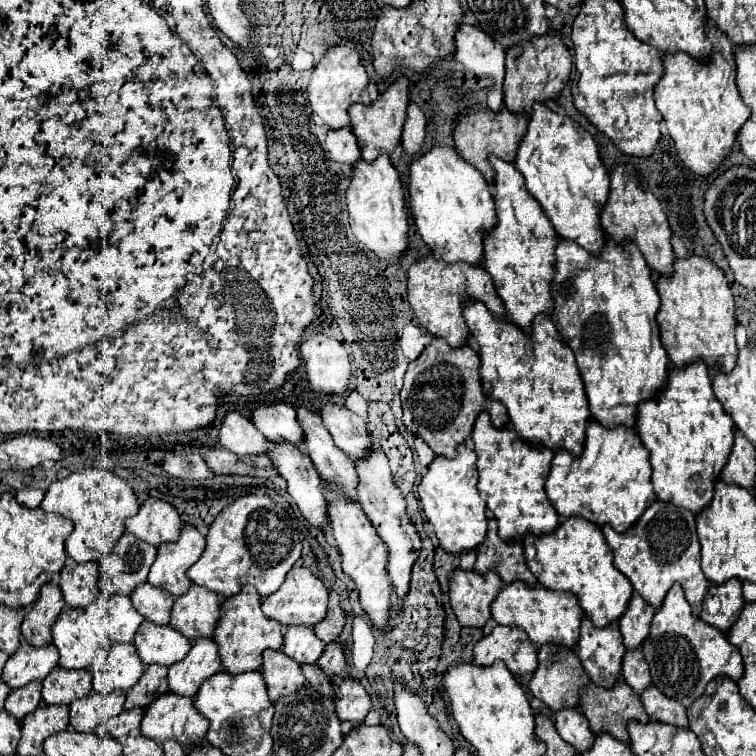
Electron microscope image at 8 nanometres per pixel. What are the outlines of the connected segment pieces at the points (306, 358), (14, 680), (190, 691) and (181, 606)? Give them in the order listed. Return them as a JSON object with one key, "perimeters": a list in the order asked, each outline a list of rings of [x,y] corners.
{"perimeters":[[[[314,333],[300,345],[300,357],[316,393],[342,397],[352,391],[350,357],[342,343],[322,333]]],[[[22,643],[22,649],[8,659],[2,681],[10,689],[20,689],[30,681],[44,681],[50,671],[58,665],[58,649],[46,645],[46,649],[34,649],[28,643]]],[[[194,641],[186,659],[168,669],[170,691],[182,697],[194,697],[200,685],[218,671],[222,671],[222,665],[216,643]]],[[[192,585],[190,591],[174,601],[170,625],[190,641],[200,637],[212,637],[214,627],[220,619],[220,597]]]]}

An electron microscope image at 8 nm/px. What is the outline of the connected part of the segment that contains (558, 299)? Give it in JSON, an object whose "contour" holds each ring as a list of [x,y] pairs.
{"contour":[[[608,239],[600,257],[586,253],[586,249],[576,243],[560,241],[556,247],[556,257],[556,277],[552,281],[554,311],[550,319],[566,345],[576,355],[576,365],[586,385],[592,419],[606,429],[618,425],[634,427],[638,405],[642,401],[654,399],[654,395],[664,389],[670,369],[668,355],[660,343],[660,329],[656,323],[660,299],[652,283],[650,269],[642,253],[638,253],[634,243],[630,241],[626,241],[624,245],[616,245],[612,239]]]}

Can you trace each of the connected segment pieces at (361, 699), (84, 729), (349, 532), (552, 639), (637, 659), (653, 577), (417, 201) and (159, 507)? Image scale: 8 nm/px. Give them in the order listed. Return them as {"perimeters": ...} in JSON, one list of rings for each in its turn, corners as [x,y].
{"perimeters":[[[[334,677],[332,679],[332,687],[336,691],[336,715],[338,719],[344,723],[350,723],[352,729],[356,729],[358,725],[364,723],[368,711],[372,709],[372,701],[370,695],[366,693],[366,689],[360,685],[360,681],[356,679],[342,679],[342,677]]],[[[94,693],[70,705],[70,727],[80,733],[92,733],[98,725],[124,711],[124,693],[110,693],[102,697]]],[[[324,489],[326,497],[330,501],[330,521],[332,521],[332,533],[334,539],[340,545],[342,553],[342,569],[346,575],[350,575],[360,591],[360,607],[368,615],[372,627],[384,631],[390,621],[392,611],[392,581],[388,577],[386,565],[388,565],[388,549],[386,543],[380,539],[376,529],[372,527],[370,519],[364,515],[360,505],[350,505],[350,501],[338,501],[336,493],[330,493],[330,489]]],[[[514,583],[514,585],[502,587],[502,591],[498,593],[498,597],[490,609],[492,609],[492,617],[498,625],[524,629],[526,635],[530,637],[530,641],[536,645],[556,643],[556,645],[566,645],[568,649],[572,649],[580,639],[580,623],[582,623],[584,611],[572,593],[548,591],[540,585],[530,589],[522,583]]],[[[640,649],[626,651],[622,661],[622,677],[638,695],[650,685],[650,671]]],[[[656,501],[646,509],[646,513],[638,519],[638,525],[634,525],[630,533],[614,533],[610,525],[606,525],[602,533],[606,537],[606,543],[614,551],[614,567],[630,579],[634,591],[648,605],[660,609],[668,589],[674,583],[680,583],[692,607],[692,615],[700,615],[710,583],[700,569],[700,541],[696,535],[696,519],[688,509],[678,509],[676,505]]],[[[432,147],[426,155],[416,157],[410,165],[410,211],[414,217],[414,223],[424,239],[424,243],[432,249],[432,255],[436,259],[442,259],[446,263],[470,263],[480,265],[484,259],[484,235],[494,229],[498,223],[494,199],[490,195],[490,187],[482,173],[478,173],[472,165],[462,161],[462,157],[448,147]]],[[[148,499],[142,503],[140,511],[126,519],[126,533],[132,533],[144,543],[154,547],[170,541],[178,541],[182,521],[178,511],[160,499]]]]}

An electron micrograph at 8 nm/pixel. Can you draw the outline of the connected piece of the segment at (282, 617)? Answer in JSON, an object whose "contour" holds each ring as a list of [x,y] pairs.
{"contour":[[[296,565],[288,573],[282,587],[262,601],[262,611],[266,617],[270,617],[282,625],[288,625],[288,627],[292,627],[292,625],[314,627],[316,623],[320,623],[326,617],[326,603],[328,603],[326,585],[318,577],[314,577],[306,567]]]}

